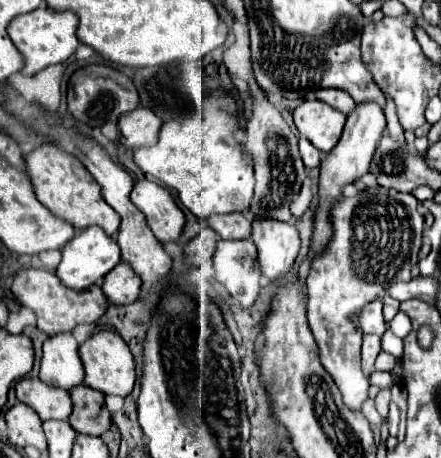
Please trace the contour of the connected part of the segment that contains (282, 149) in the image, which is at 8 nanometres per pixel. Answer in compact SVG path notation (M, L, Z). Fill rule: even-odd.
M250 76L250 96L252 96L252 116L246 124L246 142L244 148L252 156L254 174L256 174L256 190L250 204L252 216L272 216L276 220L288 222L290 202L300 192L300 186L306 178L302 158L298 154L298 138L292 134L286 120L280 116L276 106L272 106L266 94L256 84L254 76Z

